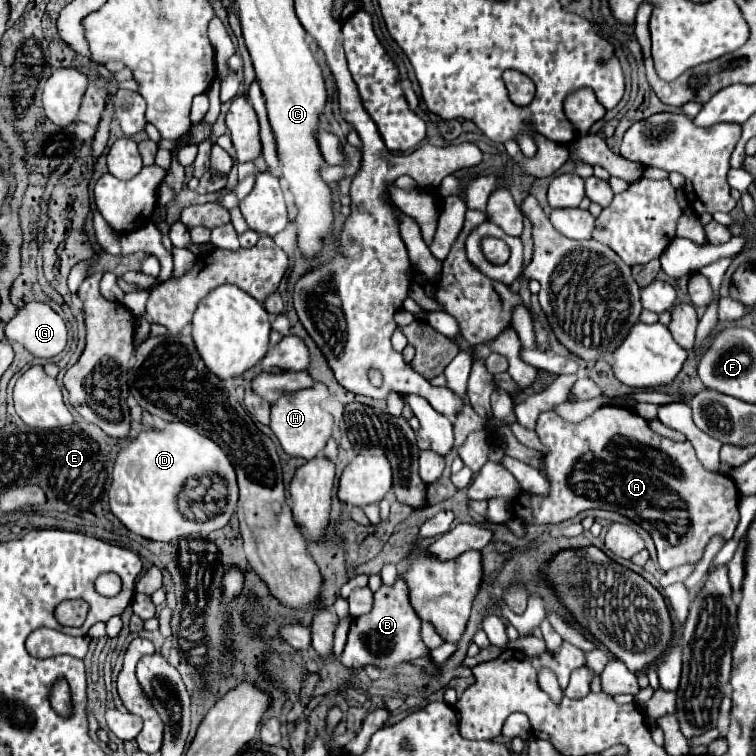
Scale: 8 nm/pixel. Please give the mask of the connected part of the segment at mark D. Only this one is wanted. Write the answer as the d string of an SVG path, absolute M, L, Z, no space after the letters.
M169 422L167 428L159 432L153 430L141 432L133 442L129 442L127 448L123 448L115 460L113 484L109 490L109 504L113 514L131 532L147 540L161 540L161 542L223 528L237 506L237 498L239 490L237 490L235 468L231 466L225 452L213 440L195 432L191 426L183 422Z

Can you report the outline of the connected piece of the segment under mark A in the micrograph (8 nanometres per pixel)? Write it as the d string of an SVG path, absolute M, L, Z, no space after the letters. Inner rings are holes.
M609 404L577 424L561 420L555 412L543 412L537 428L541 444L549 450L541 458L549 494L519 494L515 498L513 512L523 524L557 524L589 508L615 510L651 534L663 572L697 562L711 536L721 534L725 540L733 536L739 522L735 482L725 474L705 470L691 442L675 442L655 434L635 410ZM681 520L687 520L687 530L675 536L673 544L667 532L673 532L671 528Z

